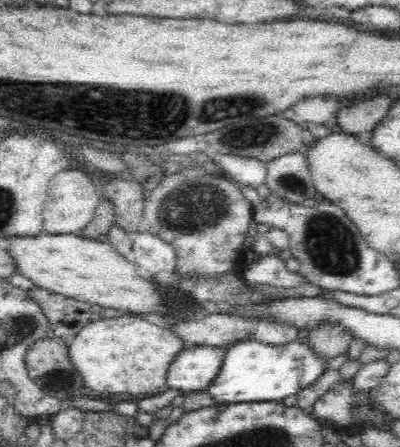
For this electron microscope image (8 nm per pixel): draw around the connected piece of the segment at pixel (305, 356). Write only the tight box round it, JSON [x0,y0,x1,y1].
[203,339,326,404]

